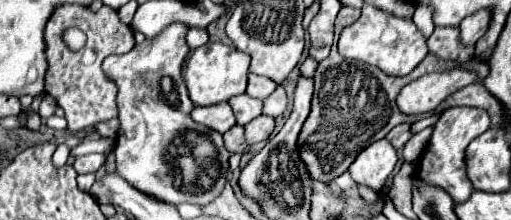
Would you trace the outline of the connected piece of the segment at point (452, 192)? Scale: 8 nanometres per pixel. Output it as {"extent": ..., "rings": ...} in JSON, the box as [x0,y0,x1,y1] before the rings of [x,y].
{"extent":[415,108,491,204],"rings":[[[449,108],[449,110],[445,110],[435,124],[429,146],[425,148],[425,152],[417,164],[415,176],[431,186],[443,188],[453,198],[455,204],[469,200],[473,194],[473,184],[467,176],[465,150],[467,150],[469,142],[473,138],[477,138],[479,134],[483,134],[485,130],[489,130],[489,126],[491,126],[491,118],[489,118],[487,110],[481,110],[481,108]]]}

